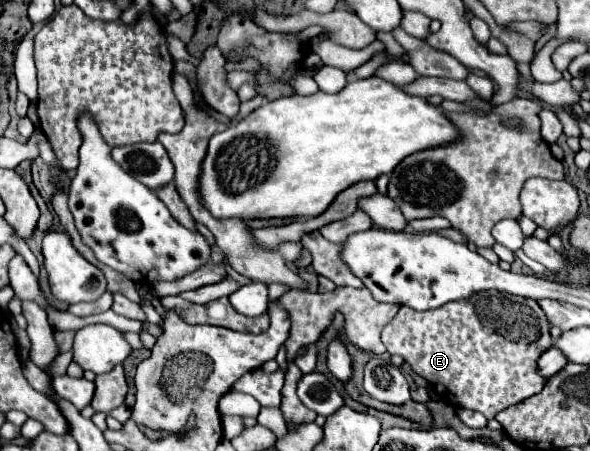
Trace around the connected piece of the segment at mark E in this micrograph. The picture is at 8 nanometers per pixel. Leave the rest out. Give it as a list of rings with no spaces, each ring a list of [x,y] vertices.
[[[511,293],[501,295],[499,307],[495,301],[479,297],[451,301],[431,311],[401,307],[383,329],[381,341],[391,355],[401,355],[417,375],[425,377],[443,401],[455,407],[479,411],[487,419],[493,419],[499,411],[517,405],[543,389],[545,379],[537,375],[535,365],[539,355],[553,345],[549,323],[539,303],[535,299],[515,297]]]

